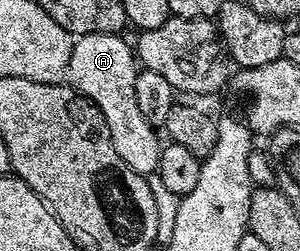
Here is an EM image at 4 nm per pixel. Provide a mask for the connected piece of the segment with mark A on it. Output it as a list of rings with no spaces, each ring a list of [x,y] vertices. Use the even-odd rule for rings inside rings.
[[[95,32],[79,37],[73,43],[66,80],[71,87],[80,92],[87,100],[92,100],[102,110],[106,118],[106,126],[110,126],[110,138],[114,142],[114,150],[118,150],[118,158],[130,166],[130,170],[139,176],[151,177],[158,166],[162,140],[159,140],[157,129],[153,128],[146,118],[142,118],[142,110],[138,110],[138,102],[134,99],[134,80],[138,71],[138,61],[133,45],[123,40],[123,35],[110,32]]]

